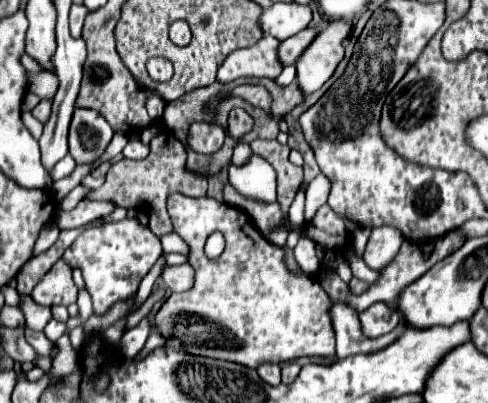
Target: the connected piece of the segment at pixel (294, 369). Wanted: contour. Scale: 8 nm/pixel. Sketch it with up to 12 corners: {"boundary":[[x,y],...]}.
{"boundary":[[298,363],[282,365],[282,383],[292,383],[300,373]]}

